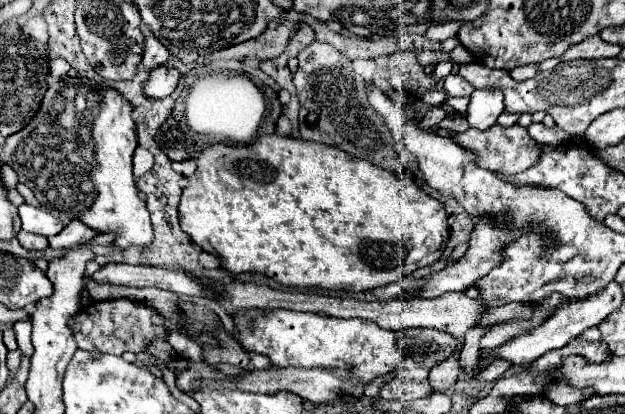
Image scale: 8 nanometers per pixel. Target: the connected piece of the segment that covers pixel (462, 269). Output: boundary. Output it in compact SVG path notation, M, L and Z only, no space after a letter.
M480 218L474 226L474 232L470 236L470 244L468 244L468 250L462 258L458 258L450 268L444 268L442 272L436 272L436 274L430 274L426 276L426 284L420 288L420 298L436 298L436 296L442 296L444 292L464 292L468 290L470 286L474 286L474 282L482 276L486 276L494 266L498 266L498 262L502 260L500 258L500 250L504 244L508 244L514 236L508 236L506 230L500 230L498 226L494 226L490 220L486 218Z

